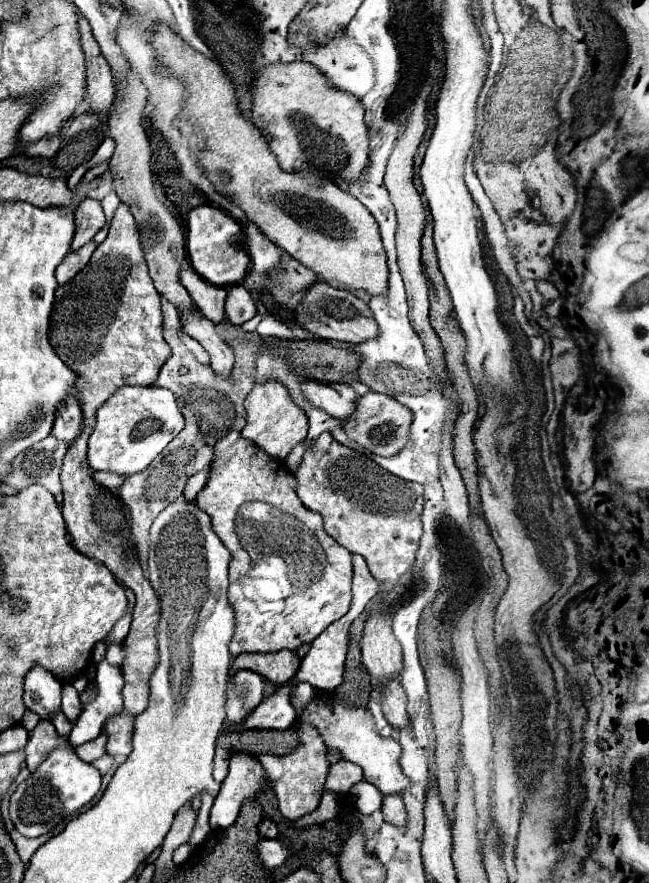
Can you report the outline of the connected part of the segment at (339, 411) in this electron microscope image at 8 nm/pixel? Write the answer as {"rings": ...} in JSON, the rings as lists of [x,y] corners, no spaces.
{"rings":[[[306,379],[300,383],[300,389],[302,389],[302,395],[314,407],[326,411],[330,417],[336,417],[336,419],[346,419],[354,411],[354,401],[358,397],[344,383],[324,383],[324,381]]]}

